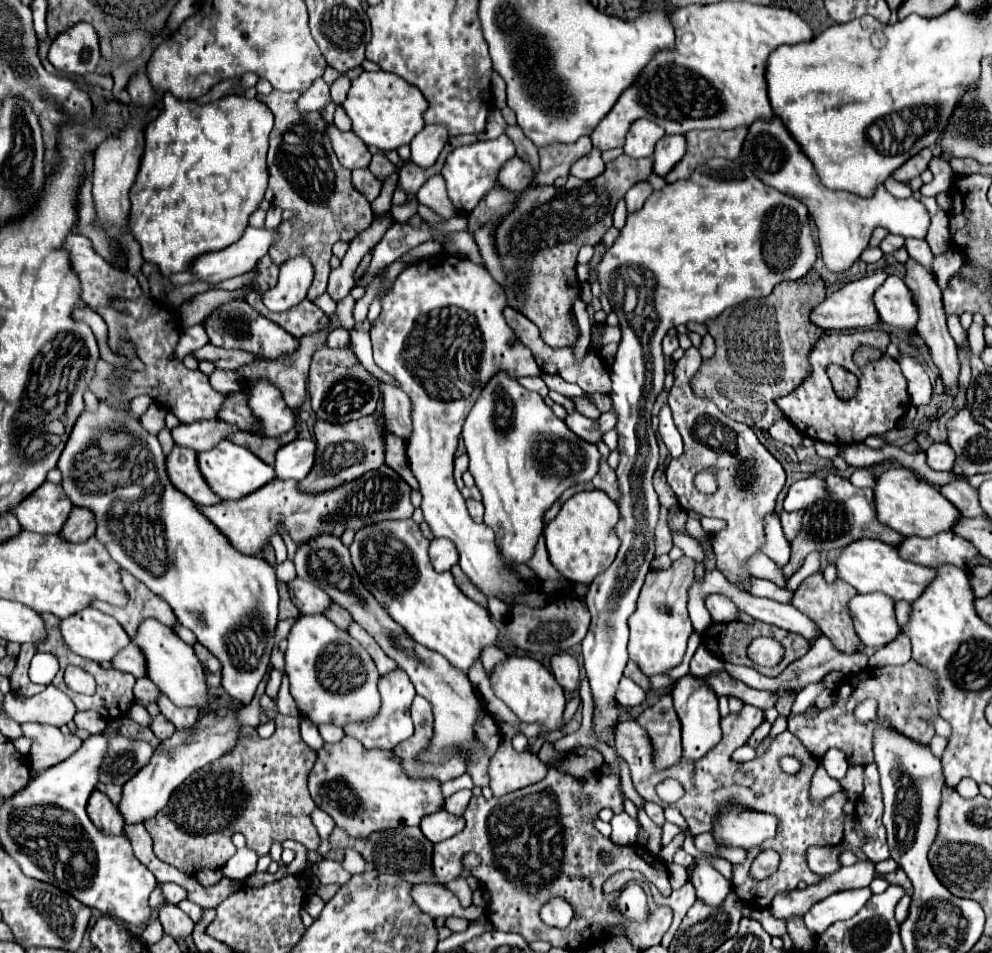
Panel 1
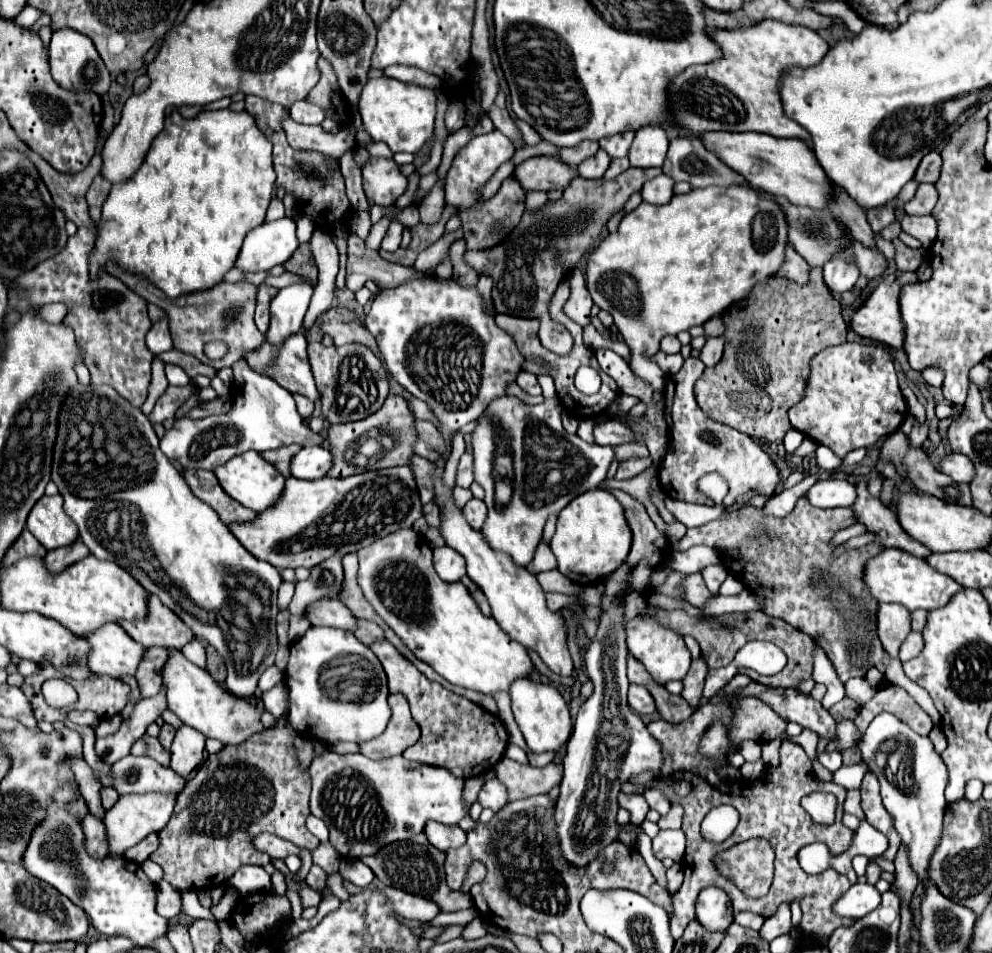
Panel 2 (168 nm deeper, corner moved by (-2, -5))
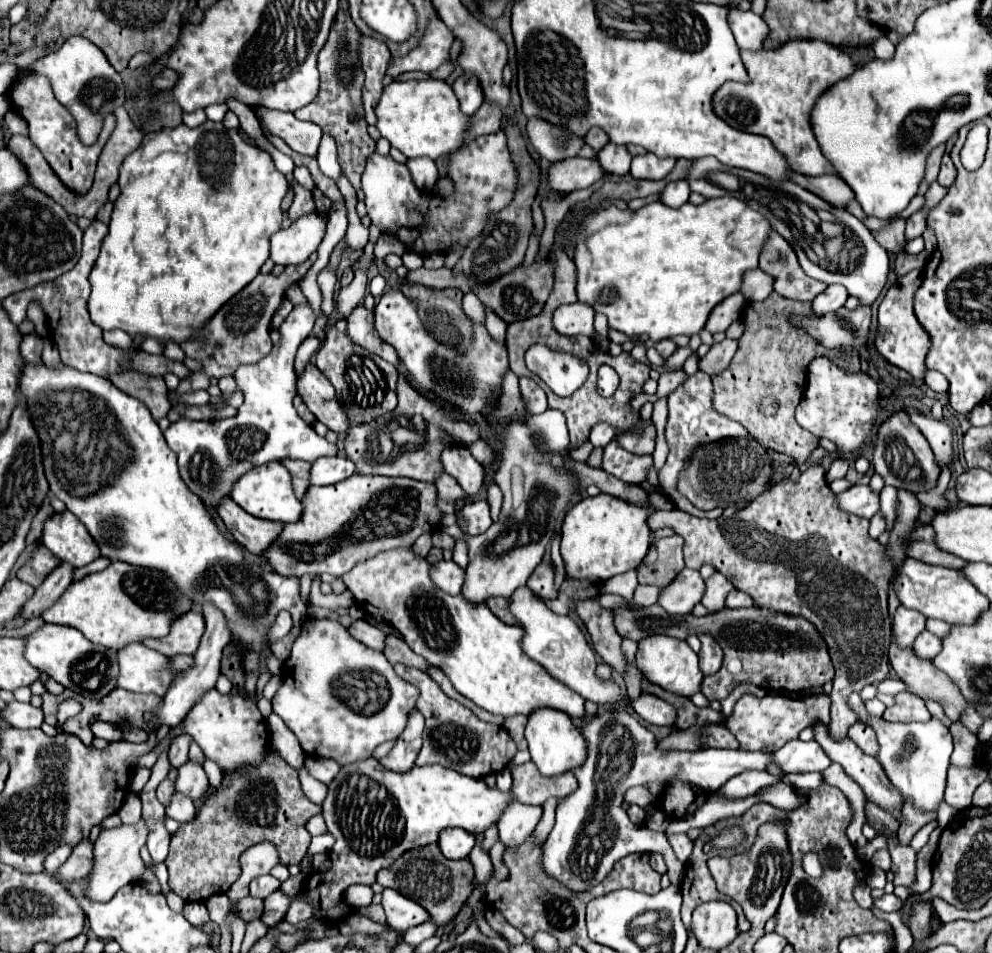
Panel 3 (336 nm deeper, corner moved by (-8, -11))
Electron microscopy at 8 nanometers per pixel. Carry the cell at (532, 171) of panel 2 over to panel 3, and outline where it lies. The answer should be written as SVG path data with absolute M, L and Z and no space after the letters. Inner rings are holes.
M568 159L568 161L556 161L548 169L548 185L550 189L568 195L576 189L590 187L604 175L600 163L596 159Z

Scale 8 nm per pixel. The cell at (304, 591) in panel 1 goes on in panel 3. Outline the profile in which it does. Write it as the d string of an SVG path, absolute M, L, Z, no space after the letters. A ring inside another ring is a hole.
M356 619L356 621L352 621L352 625L348 627L348 631L352 633L354 639L358 639L358 641L364 643L364 645L368 645L370 649L382 651L382 647L384 647L384 637L386 637L386 635L384 635L378 627L370 625L366 619Z

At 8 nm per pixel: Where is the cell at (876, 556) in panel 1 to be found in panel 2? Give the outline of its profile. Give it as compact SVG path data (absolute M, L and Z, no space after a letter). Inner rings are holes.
M884 549L876 559L870 559L866 563L864 583L880 603L900 603L910 611L940 609L962 589L952 577L932 569L926 559L918 559L900 549Z

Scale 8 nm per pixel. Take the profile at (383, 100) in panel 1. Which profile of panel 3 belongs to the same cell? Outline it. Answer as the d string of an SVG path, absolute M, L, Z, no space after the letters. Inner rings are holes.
M440 79L392 81L384 87L380 103L376 105L376 117L376 129L406 157L438 159L456 151L468 125L468 117L462 115L452 87Z

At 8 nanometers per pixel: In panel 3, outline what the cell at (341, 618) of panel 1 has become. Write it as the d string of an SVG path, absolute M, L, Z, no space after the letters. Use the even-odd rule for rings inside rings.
M386 635L386 649L382 653L390 663L404 663L408 667L416 667L422 671L426 671L426 667L428 667L424 657L416 655L402 639L398 639L394 635Z

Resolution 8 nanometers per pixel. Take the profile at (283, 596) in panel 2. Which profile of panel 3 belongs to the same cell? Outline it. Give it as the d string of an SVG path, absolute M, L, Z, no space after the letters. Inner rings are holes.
M280 611L278 617L276 617L276 623L274 623L272 631L270 631L270 641L268 643L274 643L276 639L284 637L290 629L292 629L292 617L290 617L290 613L288 611Z

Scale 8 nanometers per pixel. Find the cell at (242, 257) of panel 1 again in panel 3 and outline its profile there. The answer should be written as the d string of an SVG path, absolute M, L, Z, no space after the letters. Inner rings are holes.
M310 213L288 229L280 229L270 237L270 259L276 265L292 265L306 261L324 237L324 221L318 213Z

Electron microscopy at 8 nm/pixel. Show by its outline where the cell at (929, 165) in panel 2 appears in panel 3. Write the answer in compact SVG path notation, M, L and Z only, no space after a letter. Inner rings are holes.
M944 155L944 157L942 157L940 175L938 175L938 183L940 183L942 187L950 187L950 185L954 183L954 179L956 179L956 167L954 167L954 163L950 161L950 157Z

